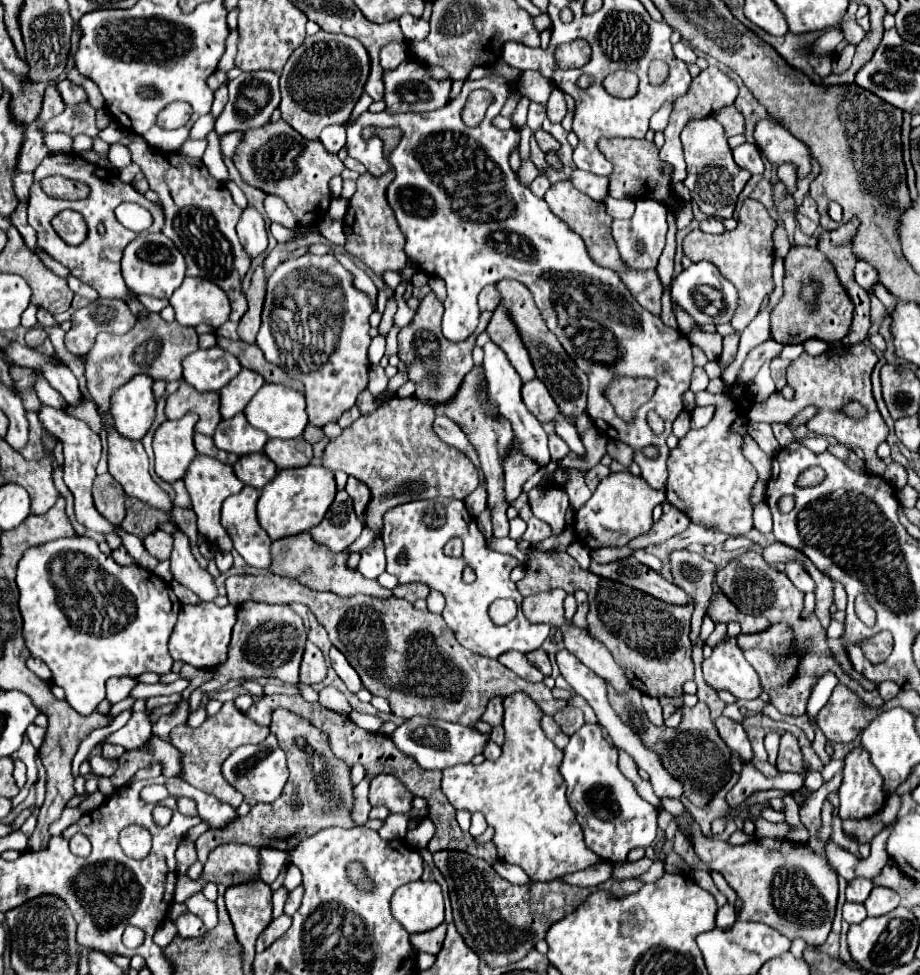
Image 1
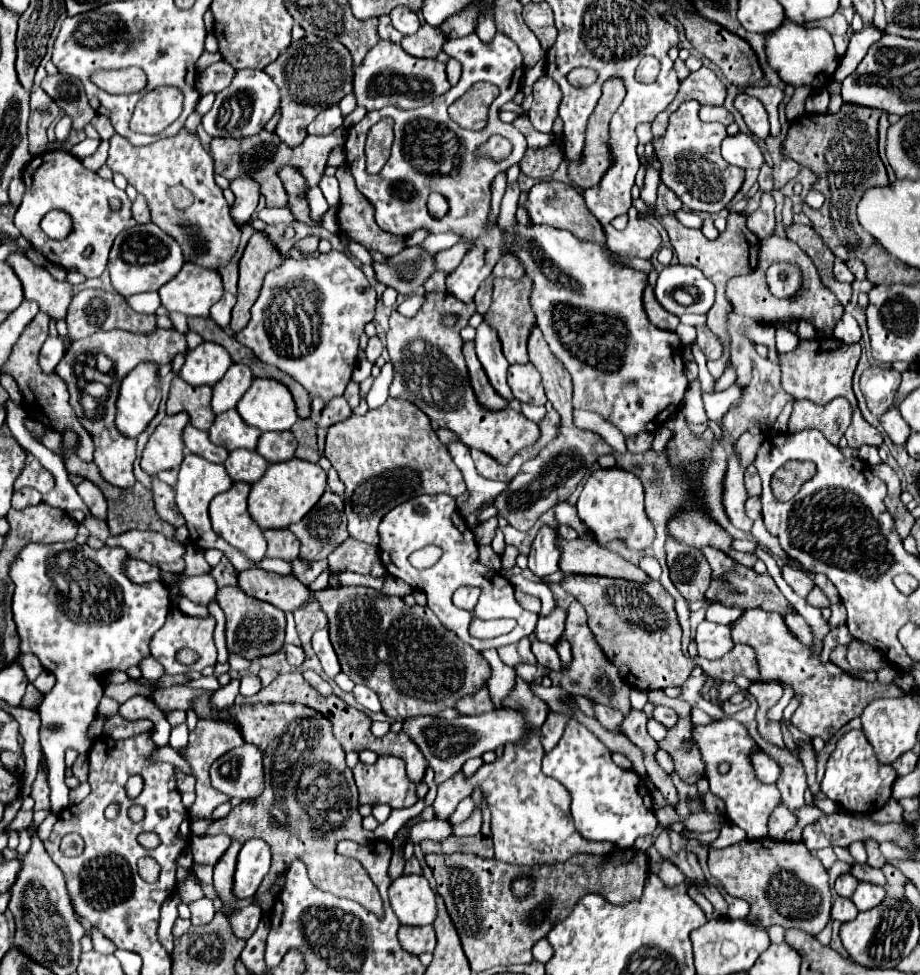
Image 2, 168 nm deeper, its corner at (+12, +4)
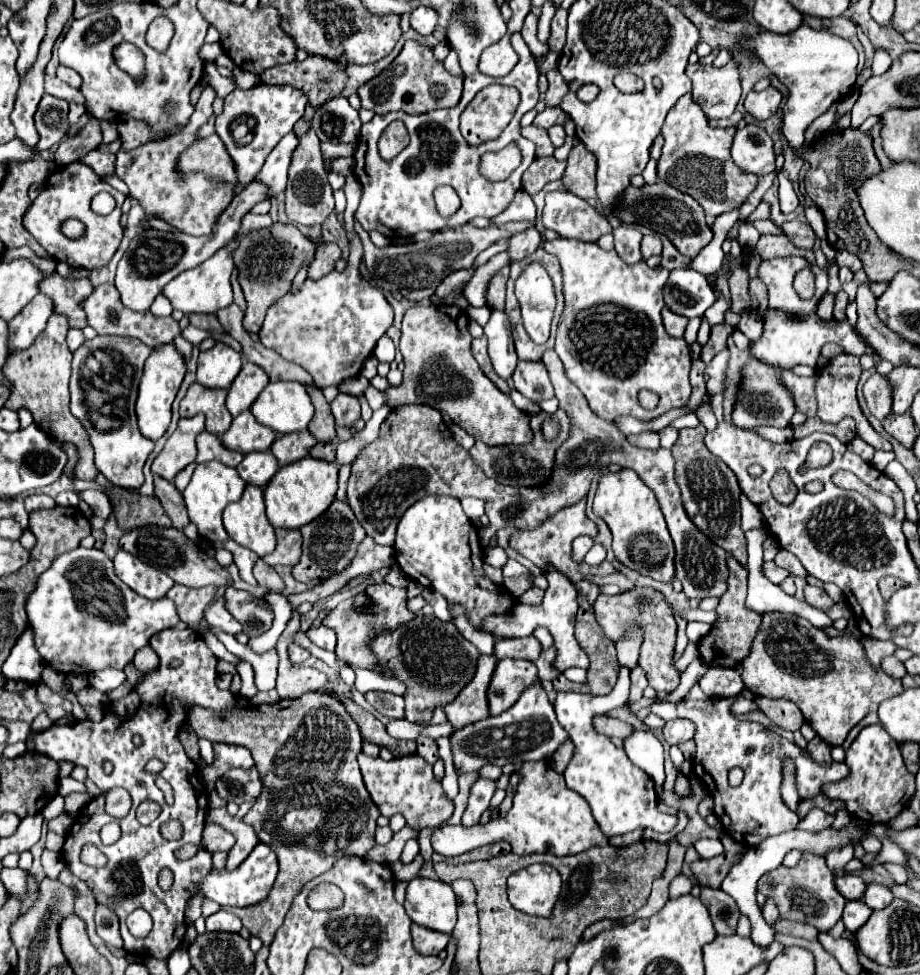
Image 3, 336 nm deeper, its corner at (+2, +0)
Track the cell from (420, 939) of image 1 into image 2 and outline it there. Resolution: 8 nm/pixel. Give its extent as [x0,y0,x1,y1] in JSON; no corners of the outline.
[399,926,435,954]

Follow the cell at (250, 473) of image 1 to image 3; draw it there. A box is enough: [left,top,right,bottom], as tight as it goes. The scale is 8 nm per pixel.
[237,450,279,486]

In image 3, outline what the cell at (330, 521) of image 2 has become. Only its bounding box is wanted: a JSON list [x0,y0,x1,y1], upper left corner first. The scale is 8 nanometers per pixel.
[291,500,365,584]

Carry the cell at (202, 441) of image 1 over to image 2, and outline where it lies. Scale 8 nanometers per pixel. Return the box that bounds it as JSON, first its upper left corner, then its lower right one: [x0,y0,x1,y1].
[183,424,229,464]

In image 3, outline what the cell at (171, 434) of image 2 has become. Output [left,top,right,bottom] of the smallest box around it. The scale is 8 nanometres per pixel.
[153,414,205,480]

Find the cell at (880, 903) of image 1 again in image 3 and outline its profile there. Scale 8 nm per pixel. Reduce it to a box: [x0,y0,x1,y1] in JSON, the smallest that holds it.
[863,882,895,910]

